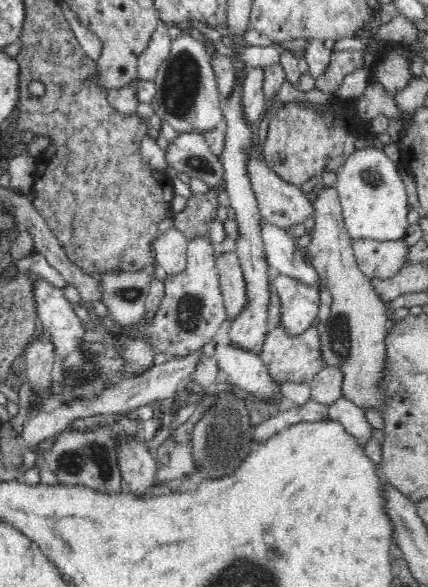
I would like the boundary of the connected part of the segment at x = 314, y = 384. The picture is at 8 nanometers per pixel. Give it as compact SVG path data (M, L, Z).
M325 365L309 382L310 399L330 406L342 397L341 384L342 373L338 370L338 367Z

